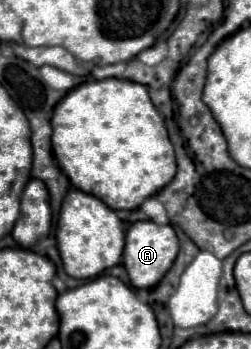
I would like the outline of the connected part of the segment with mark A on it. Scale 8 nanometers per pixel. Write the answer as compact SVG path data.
M141 220L129 226L125 250L123 250L123 264L127 268L131 286L135 288L153 288L171 268L175 256L179 252L179 240L171 226L161 226L153 220Z

